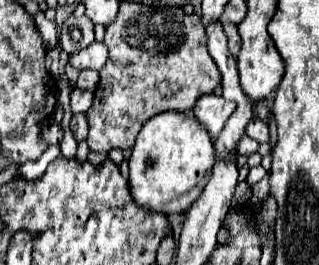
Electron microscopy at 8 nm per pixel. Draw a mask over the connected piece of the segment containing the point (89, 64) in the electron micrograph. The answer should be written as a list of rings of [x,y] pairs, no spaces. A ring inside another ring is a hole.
[[[93,41],[93,45],[81,49],[81,51],[75,51],[69,55],[69,65],[75,67],[77,71],[83,71],[83,69],[95,69],[99,71],[101,65],[105,65],[105,59],[107,59],[107,49],[103,43],[97,43]]]

